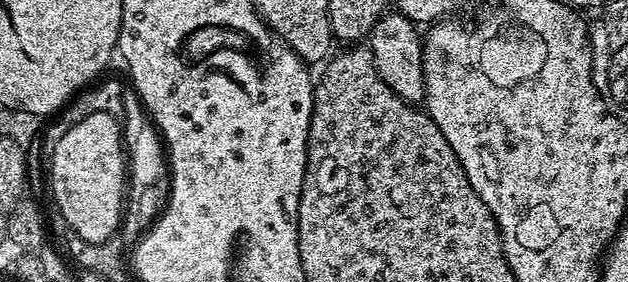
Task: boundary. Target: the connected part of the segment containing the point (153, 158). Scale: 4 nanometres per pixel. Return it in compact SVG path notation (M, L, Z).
M141 108L138 114L140 118L132 120L130 114L123 114L120 118L124 129L124 148L128 153L128 203L124 208L128 222L121 225L120 232L130 242L137 241L158 219L170 194L170 165L162 134L145 108Z

